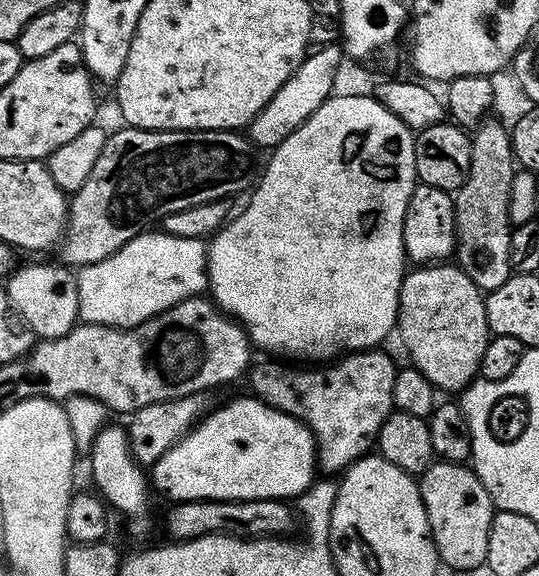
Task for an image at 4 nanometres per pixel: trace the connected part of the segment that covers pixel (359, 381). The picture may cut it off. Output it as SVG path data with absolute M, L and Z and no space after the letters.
M374 346L364 350L353 350L337 358L342 360L334 359L329 362L334 364L329 364L326 368L292 368L289 364L280 364L277 361L280 359L265 358L269 360L263 361L262 364L254 363L248 369L249 384L253 387L250 389L258 400L295 417L313 432L316 440L316 463L322 473L340 473L374 447L383 422L390 412L394 411L393 391L398 365L393 364L392 358L383 349L384 347Z

